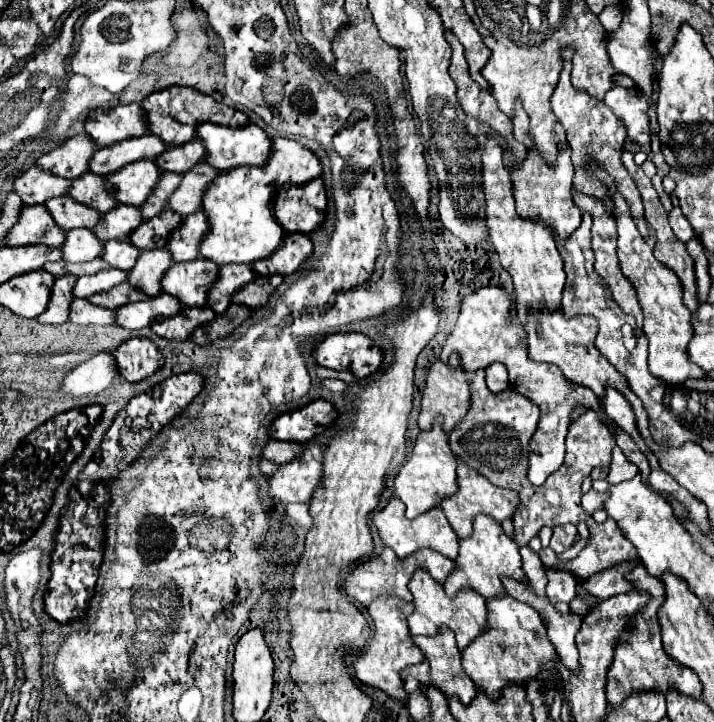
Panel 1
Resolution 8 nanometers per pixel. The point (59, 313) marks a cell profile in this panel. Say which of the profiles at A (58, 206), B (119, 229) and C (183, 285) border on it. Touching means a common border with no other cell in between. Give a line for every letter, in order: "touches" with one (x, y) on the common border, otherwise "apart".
A: apart
B: apart
C: apart

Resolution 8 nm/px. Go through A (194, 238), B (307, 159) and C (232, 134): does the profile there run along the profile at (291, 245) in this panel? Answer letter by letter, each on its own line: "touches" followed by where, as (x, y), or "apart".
A: apart
B: touches (272, 252)
C: apart

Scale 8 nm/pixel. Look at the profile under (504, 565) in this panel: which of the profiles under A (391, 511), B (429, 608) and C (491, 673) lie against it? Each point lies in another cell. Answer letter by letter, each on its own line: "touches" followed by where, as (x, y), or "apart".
A: touches (458, 549)
B: touches (462, 591)
C: touches (496, 596)

